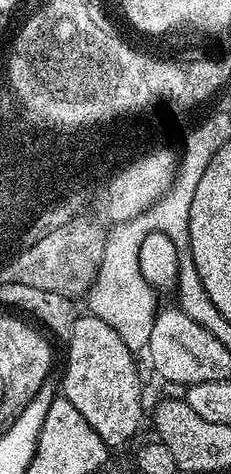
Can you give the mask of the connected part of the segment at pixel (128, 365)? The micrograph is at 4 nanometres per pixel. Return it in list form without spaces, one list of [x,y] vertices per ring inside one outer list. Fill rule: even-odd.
[[[90,312],[81,313],[74,320],[72,335],[66,339],[66,346],[68,359],[62,364],[62,397],[70,400],[74,408],[78,408],[86,424],[90,424],[90,428],[94,428],[94,432],[102,436],[102,440],[109,448],[126,445],[139,432],[140,421],[143,418],[145,421],[146,418],[144,402],[140,399],[140,374],[136,371],[137,355],[130,348],[126,348],[126,344],[122,344],[122,336],[118,336],[118,332],[114,332],[114,328],[106,324],[106,320]]]

